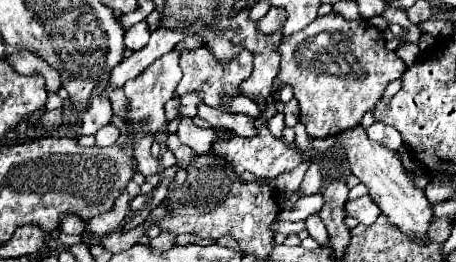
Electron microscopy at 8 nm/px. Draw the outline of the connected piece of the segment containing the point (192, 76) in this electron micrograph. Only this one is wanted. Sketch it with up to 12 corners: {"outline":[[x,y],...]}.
{"outline":[[207,47],[181,53],[177,97],[199,93],[229,113],[221,97],[237,97],[253,71],[243,49],[221,63]]}

